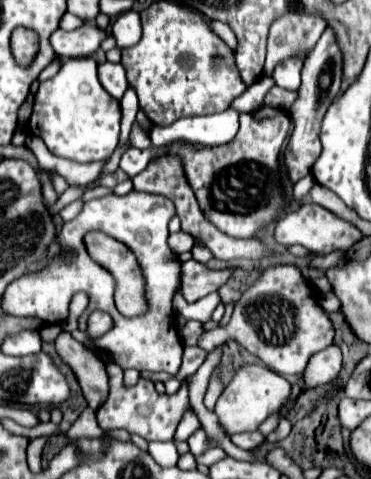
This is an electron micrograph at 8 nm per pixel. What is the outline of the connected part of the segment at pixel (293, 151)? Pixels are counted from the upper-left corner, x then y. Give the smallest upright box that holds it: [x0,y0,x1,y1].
[286,27,344,183]

